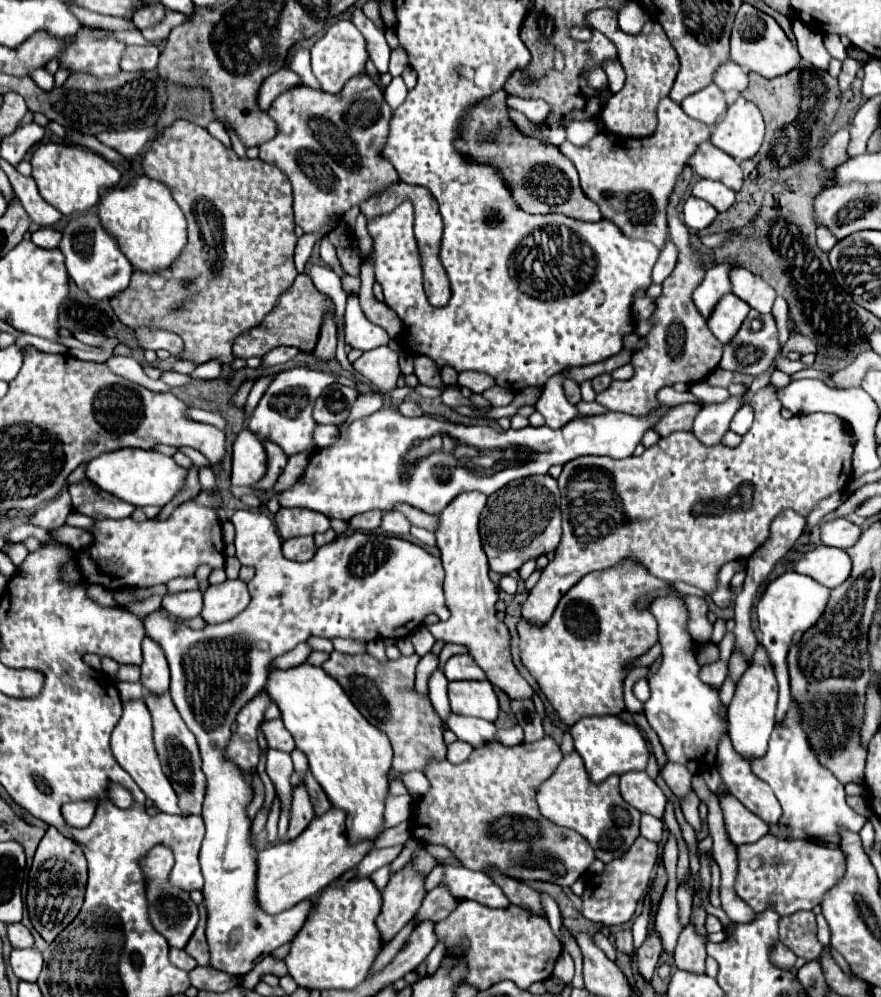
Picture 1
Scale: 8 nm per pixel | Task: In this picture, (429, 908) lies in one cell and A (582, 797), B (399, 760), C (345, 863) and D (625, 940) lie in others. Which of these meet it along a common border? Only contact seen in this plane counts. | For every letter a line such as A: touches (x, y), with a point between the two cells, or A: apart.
A: apart
B: apart
C: apart
D: apart

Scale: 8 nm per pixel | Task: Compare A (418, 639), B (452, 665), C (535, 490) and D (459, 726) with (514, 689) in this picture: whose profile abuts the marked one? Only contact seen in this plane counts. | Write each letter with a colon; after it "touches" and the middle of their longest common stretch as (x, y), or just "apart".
A: touches (430, 632)
B: touches (477, 664)
C: touches (480, 535)
D: apart

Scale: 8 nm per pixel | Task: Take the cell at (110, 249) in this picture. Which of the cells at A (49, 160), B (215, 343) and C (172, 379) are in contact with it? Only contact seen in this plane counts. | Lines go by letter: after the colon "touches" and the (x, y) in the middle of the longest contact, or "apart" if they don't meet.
A: touches (81, 213)
B: touches (125, 288)
C: apart

